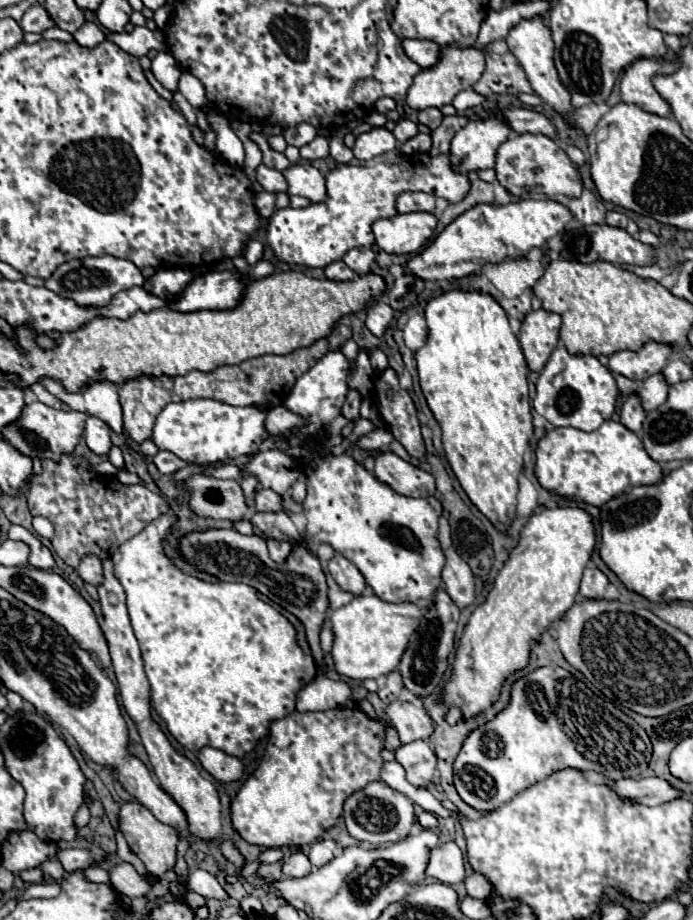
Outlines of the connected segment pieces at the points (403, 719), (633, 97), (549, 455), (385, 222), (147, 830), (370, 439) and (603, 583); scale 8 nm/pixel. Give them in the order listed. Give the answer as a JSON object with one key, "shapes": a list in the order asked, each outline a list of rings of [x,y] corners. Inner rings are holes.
{"shapes":[[[[392,702],[386,712],[398,730],[402,744],[414,740],[428,740],[434,734],[434,722],[422,706],[414,706],[408,702]]],[[[642,58],[630,64],[620,78],[620,100],[638,106],[644,112],[668,116],[668,106],[664,106],[660,94],[652,90],[652,74],[656,74],[656,70],[668,70],[668,66],[660,66],[660,62],[652,58]]],[[[614,420],[604,422],[594,432],[554,428],[538,442],[536,458],[536,476],[546,490],[594,506],[604,506],[630,486],[658,484],[664,476],[664,468],[646,454],[642,440]]],[[[428,212],[398,214],[374,222],[376,244],[388,254],[412,254],[420,250],[436,230],[436,216]]],[[[126,802],[120,806],[118,814],[118,826],[120,832],[124,834],[130,850],[144,862],[146,870],[154,876],[160,878],[164,872],[172,870],[176,864],[176,844],[178,844],[178,832],[172,830],[172,826],[164,826],[160,820],[152,816],[150,810],[140,806],[138,802]]],[[[378,428],[378,430],[374,430],[374,432],[370,432],[368,436],[364,436],[364,438],[360,438],[358,442],[356,442],[360,448],[364,448],[364,450],[392,450],[392,452],[396,452],[400,458],[404,458],[404,460],[410,460],[410,456],[408,456],[408,452],[404,450],[404,446],[400,446],[400,442],[386,430],[386,428]]],[[[586,568],[584,576],[582,576],[582,584],[580,584],[580,596],[584,598],[604,598],[608,586],[608,578],[604,576],[602,570],[594,568]]]]}

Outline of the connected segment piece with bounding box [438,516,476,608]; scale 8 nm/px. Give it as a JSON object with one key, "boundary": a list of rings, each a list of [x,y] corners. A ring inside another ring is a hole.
{"boundary":[[[442,516],[440,518],[440,532],[438,540],[442,544],[442,550],[446,554],[446,566],[442,570],[442,580],[448,596],[458,608],[466,608],[474,602],[474,576],[468,568],[468,564],[456,554],[450,538],[450,526],[448,520]]]}

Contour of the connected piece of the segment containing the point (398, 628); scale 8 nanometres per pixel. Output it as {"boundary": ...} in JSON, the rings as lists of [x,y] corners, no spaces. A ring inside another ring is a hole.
{"boundary":[[[374,594],[356,596],[346,606],[334,610],[330,614],[330,622],[334,630],[332,658],[336,670],[342,676],[354,680],[366,680],[366,678],[378,678],[382,674],[390,674],[400,664],[400,658],[410,644],[410,636],[418,628],[426,612],[428,612],[426,606],[390,604]]]}

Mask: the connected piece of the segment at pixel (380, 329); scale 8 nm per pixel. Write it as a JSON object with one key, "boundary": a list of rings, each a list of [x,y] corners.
{"boundary":[[[378,300],[376,304],[372,304],[368,308],[368,316],[366,316],[366,328],[376,336],[376,338],[382,338],[386,328],[390,326],[394,318],[394,310],[384,302],[384,300]]]}

